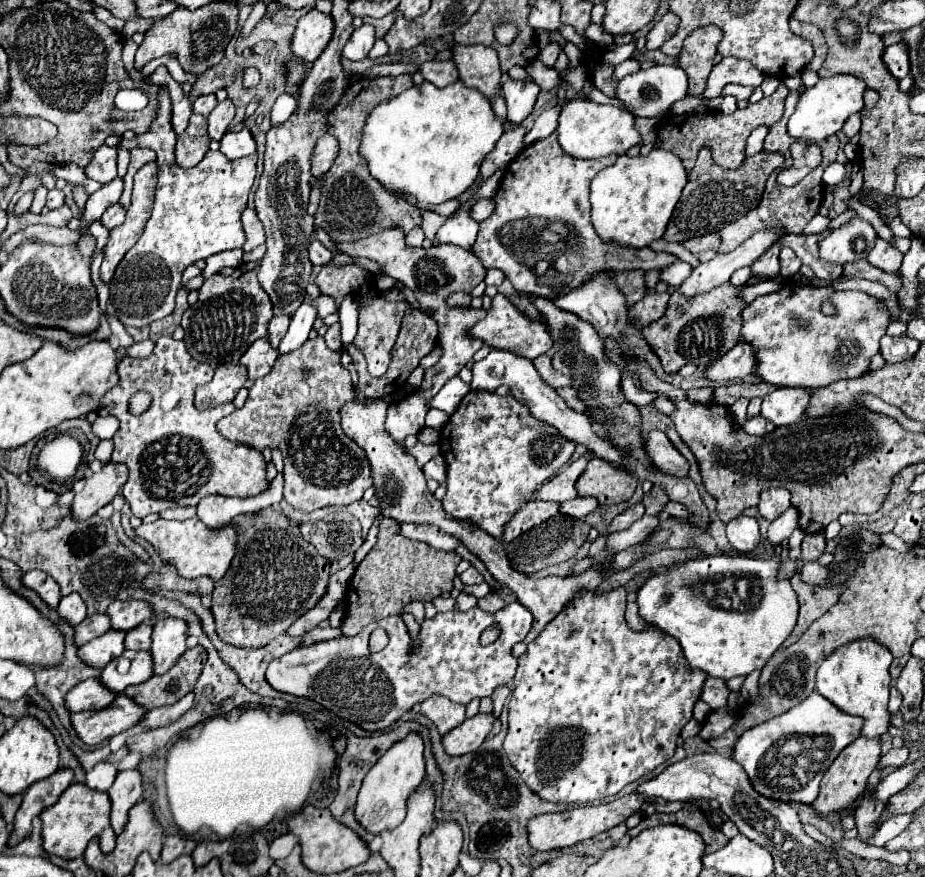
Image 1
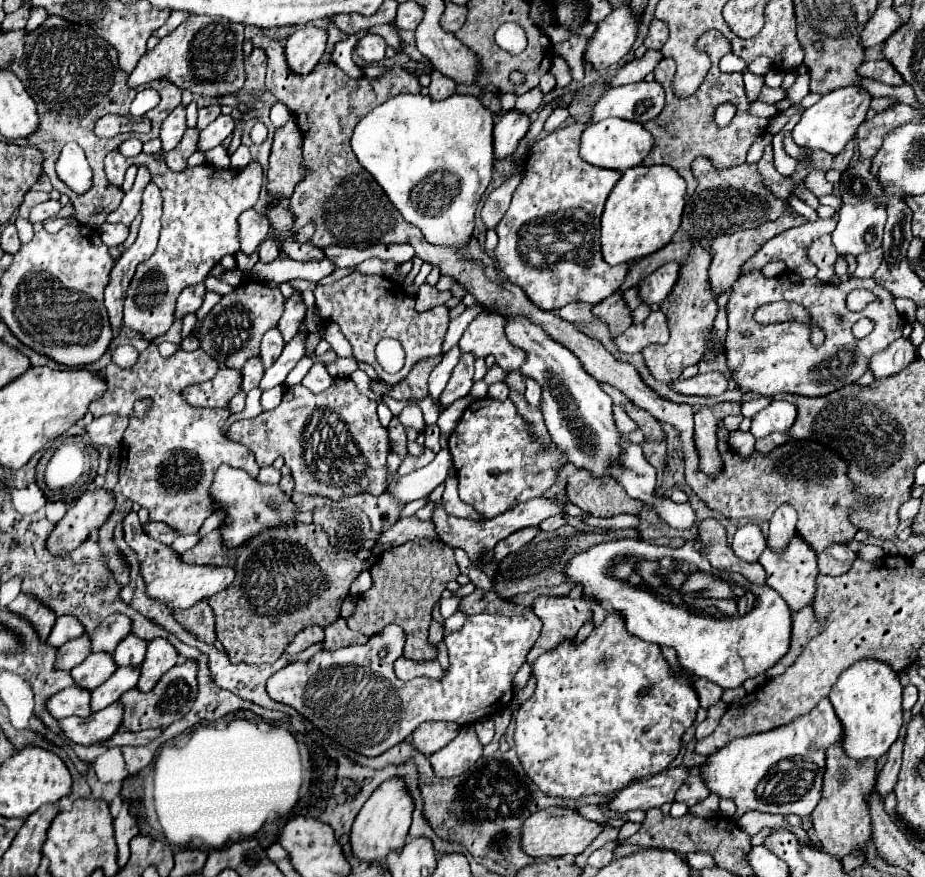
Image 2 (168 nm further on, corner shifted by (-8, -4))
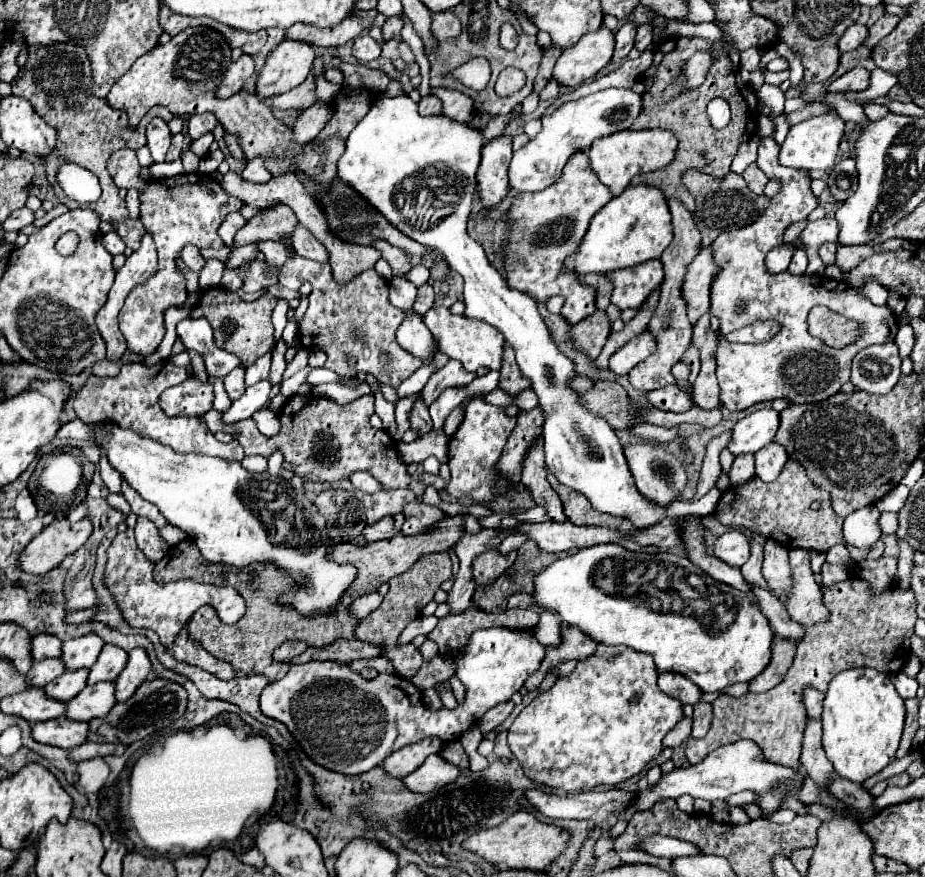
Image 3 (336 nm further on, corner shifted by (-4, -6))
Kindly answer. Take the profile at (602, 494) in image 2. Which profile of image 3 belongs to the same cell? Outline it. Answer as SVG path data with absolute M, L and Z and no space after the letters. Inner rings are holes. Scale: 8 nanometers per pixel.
M548 475L548 481L554 487L554 491L560 495L560 499L564 503L564 515L572 523L578 523L578 525L606 525L606 527L618 529L620 523L624 521L624 517L616 517L616 515L596 511L582 493L570 491L566 485L558 483L558 479L554 479L554 475Z

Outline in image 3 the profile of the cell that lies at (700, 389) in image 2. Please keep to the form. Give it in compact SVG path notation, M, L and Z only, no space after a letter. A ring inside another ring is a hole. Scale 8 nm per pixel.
M666 385L662 389L654 389L648 393L648 399L652 401L654 407L662 409L662 411L688 411L690 407L694 407L694 397L692 393L684 391L678 385Z

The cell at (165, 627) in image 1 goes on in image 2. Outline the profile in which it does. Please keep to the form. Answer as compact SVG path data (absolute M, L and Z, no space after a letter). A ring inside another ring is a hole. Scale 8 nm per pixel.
M166 639L148 641L146 657L140 665L140 679L136 689L140 689L142 693L150 691L158 683L158 679L176 665L176 659L178 659L178 653Z

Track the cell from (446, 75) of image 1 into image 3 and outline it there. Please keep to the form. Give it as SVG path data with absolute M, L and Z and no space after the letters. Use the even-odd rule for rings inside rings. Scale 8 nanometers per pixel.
M426 95L420 99L420 115L440 115L442 113L442 101L436 95Z

